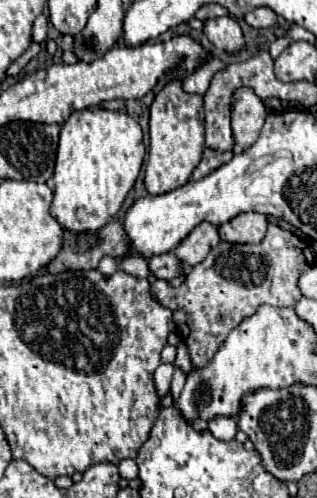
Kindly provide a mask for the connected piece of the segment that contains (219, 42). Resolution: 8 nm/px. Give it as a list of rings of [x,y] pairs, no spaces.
[[[230,16],[204,20],[204,34],[216,48],[226,52],[236,52],[244,46],[242,30],[236,24],[236,20]]]

